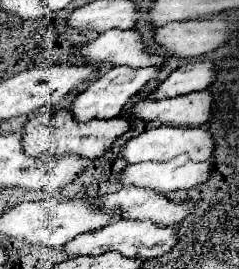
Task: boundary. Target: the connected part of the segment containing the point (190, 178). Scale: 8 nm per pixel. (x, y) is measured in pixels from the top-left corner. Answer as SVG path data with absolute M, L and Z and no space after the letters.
M179 155L167 163L145 161L125 167L121 173L121 183L125 187L135 185L143 189L153 189L159 193L169 193L175 189L193 189L209 181L211 165L209 161L197 163L187 155Z

